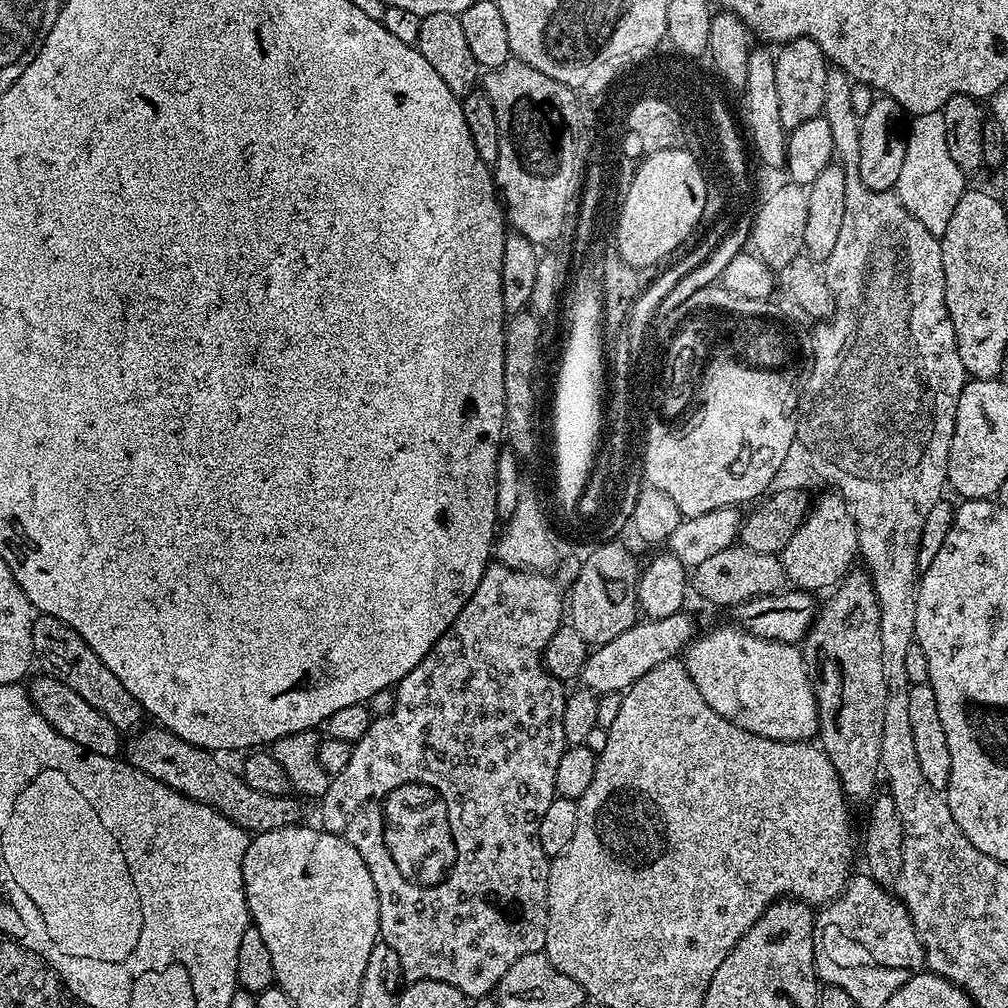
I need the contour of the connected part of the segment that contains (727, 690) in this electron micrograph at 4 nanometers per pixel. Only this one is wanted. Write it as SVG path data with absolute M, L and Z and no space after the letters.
M742 627L716 628L693 639L683 657L698 694L734 726L771 740L808 742L819 733L819 708L796 644L763 640Z

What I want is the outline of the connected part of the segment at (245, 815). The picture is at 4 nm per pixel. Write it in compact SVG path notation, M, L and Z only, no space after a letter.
M141 727L135 734L129 735L122 744L123 759L138 770L142 770L142 774L150 774L150 778L162 782L168 788L173 788L178 794L215 808L229 822L238 825L249 834L291 828L301 823L299 799L292 800L291 795L258 794L258 790L246 786L237 773L235 776L230 769L223 768L216 761L219 759L207 748L194 746L166 728L151 727Z

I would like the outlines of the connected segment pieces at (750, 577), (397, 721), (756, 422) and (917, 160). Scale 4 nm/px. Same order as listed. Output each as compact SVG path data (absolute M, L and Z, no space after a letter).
M733 546L722 550L719 554L713 554L711 558L705 558L698 567L691 569L690 584L702 599L708 604L717 604L720 608L735 609L737 604L745 604L747 600L753 600L759 596L773 596L785 587L784 563L779 555L770 553L755 553L754 550L743 546Z
M499 562L489 563L482 574L482 582L478 582L478 590L474 590L466 606L462 606L458 618L454 618L446 634L442 634L426 658L422 658L422 662L418 662L418 666L414 666L414 670L410 670L410 674L395 685L396 701L392 709L385 716L378 717L361 734L360 741L352 744L350 762L346 762L342 774L329 779L326 794L319 797L319 823L324 831L350 842L350 846L362 854L362 862L366 862L370 878L374 878L374 886L378 890L380 940L390 946L394 954L398 954L400 974L405 981L446 982L469 998L492 996L506 970L510 970L518 958L543 952L546 946L550 858L542 850L542 842L538 842L538 826L542 814L546 814L550 802L557 797L555 775L566 749L562 730L566 688L562 681L545 670L544 651L546 642L550 642L561 626L566 612L566 589L576 578L578 569L575 563L562 568L553 574L551 571L529 572L523 568L507 568Z
M718 362L713 364L708 377L708 384L702 382L702 390L700 391L704 399L704 408L694 415L691 424L687 428L682 428L677 432L664 434L662 429L654 427L651 431L652 441L648 444L648 449L644 456L644 479L649 485L658 490L662 490L662 494L667 494L674 503L677 504L681 517L701 516L710 510L718 510L719 508L731 508L733 506L744 506L747 500L756 502L761 499L773 487L772 479L780 472L780 467L788 460L788 455L792 452L792 444L797 443L796 439L796 414L798 411L798 384L795 384L788 376L783 376L784 372L763 368L760 372L744 372L744 368L732 368L729 364Z
M943 111L915 117L907 129L906 139L906 158L894 191L902 206L906 206L906 210L910 210L910 214L930 230L930 234L939 238L946 230L946 222L950 222L950 214L954 214L954 206L958 206L966 191L966 174L954 163L954 158L950 158L950 150L946 146Z

